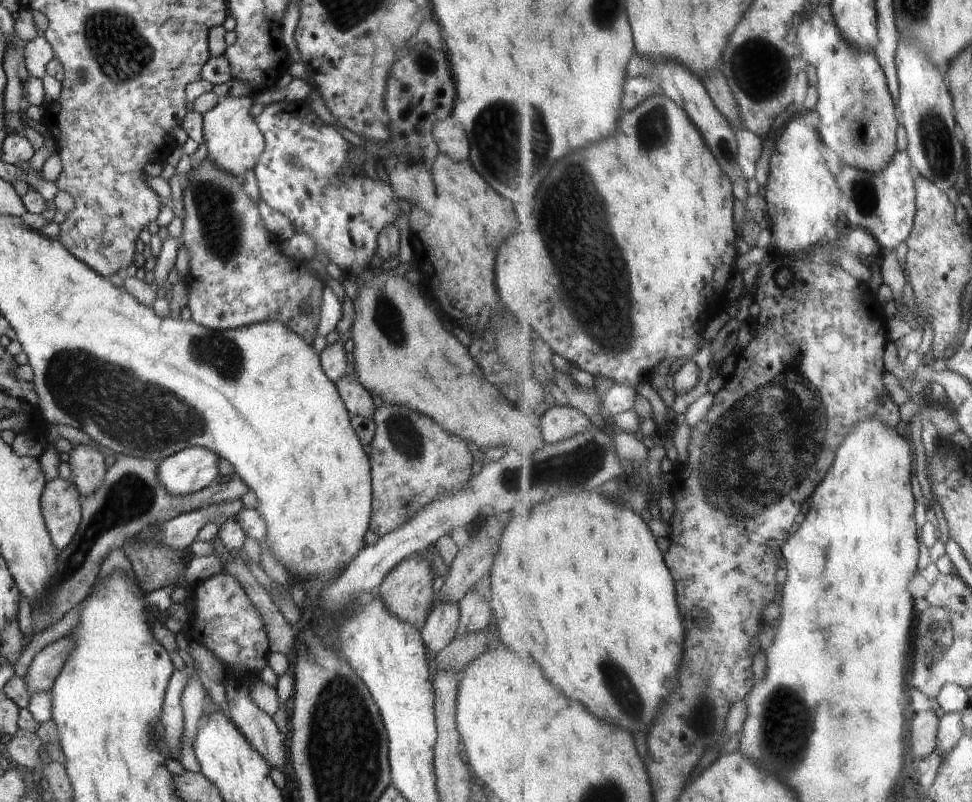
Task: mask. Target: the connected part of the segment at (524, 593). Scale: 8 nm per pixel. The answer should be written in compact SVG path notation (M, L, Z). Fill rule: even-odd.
M572 492L572 494L562 494L552 500L546 500L536 506L532 516L528 510L530 507L524 507L524 516L522 516L522 509L512 511L511 520L507 522L501 533L500 546L491 568L491 584L486 594L493 612L492 621L498 632L498 641L514 652L522 652L524 656L530 656L530 652L534 652L534 656L538 656L538 662L546 668L546 672L550 672L550 678L554 680L554 684L558 684L558 688L562 688L562 692L566 692L568 696L582 700L592 712L598 712L598 716L626 724L626 728L630 728L632 732L638 732L638 730L648 732L654 726L658 708L672 694L672 690L668 688L668 680L678 676L678 668L684 656L684 642L686 642L686 628L684 628L682 610L678 604L676 582L670 568L666 566L666 558L658 546L658 540L652 528L632 508L626 508L608 496L592 494L592 492Z

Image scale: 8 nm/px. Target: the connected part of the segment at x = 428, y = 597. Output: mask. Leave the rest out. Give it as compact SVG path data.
M411 555L402 560L383 579L378 597L383 598L390 613L421 630L426 625L427 617L433 608L432 604L435 602L436 595L433 590L433 582L436 577L433 562L428 562L423 557Z

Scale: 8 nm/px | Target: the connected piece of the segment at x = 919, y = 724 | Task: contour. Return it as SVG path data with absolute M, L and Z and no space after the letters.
M924 712L916 716L912 726L912 746L916 752L916 758L926 758L936 750L936 738L938 738L938 722L940 718L936 712Z

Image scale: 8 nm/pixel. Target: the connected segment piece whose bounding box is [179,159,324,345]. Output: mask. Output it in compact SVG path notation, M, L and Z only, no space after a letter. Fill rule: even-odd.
M205 159L196 166L196 170L190 172L187 186L183 188L180 205L186 214L179 240L189 257L190 271L186 282L190 291L188 307L192 312L191 319L198 325L216 331L236 329L268 320L282 321L307 344L312 345L324 286L318 278L307 275L308 262L302 263L281 252L281 240L268 231L259 214L259 204L246 194L243 184L243 178L233 176L209 159ZM306 303L309 303L312 311L304 315L300 308Z

